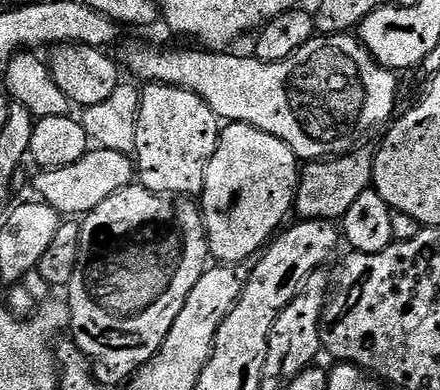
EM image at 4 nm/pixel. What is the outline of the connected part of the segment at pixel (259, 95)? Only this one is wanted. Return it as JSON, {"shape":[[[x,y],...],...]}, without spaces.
{"shape":[[[354,35],[315,36],[283,61],[264,62],[253,55],[237,57],[234,51],[190,48],[194,49],[180,53],[134,49],[126,57],[125,72],[127,69],[135,82],[171,85],[194,93],[223,122],[251,125],[280,139],[302,163],[353,153],[369,133],[385,130],[395,116],[399,74],[378,64]]]}

